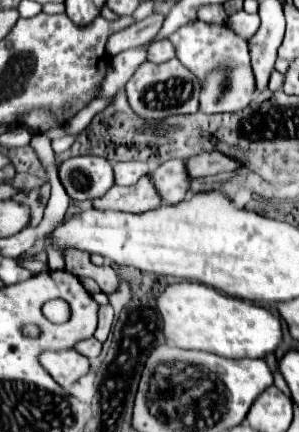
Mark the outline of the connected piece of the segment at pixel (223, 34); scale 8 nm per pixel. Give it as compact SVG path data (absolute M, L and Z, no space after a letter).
M195 21L193 25L183 25L175 33L167 37L175 47L175 57L199 79L201 95L199 95L199 109L203 113L227 113L227 111L239 111L245 109L255 93L255 77L251 69L251 57L247 41L241 39L235 31L231 31L227 25L209 25L203 21Z

